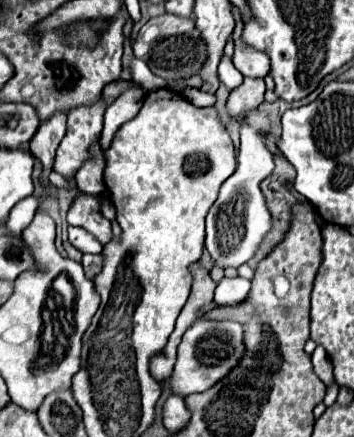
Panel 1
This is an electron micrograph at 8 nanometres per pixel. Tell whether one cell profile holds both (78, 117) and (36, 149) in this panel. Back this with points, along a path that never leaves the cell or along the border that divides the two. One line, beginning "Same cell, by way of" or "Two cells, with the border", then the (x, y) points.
Two cells, with the border (53, 166), (57, 148), (59, 147), (62, 137), (65, 135), (66, 132), (66, 113)

